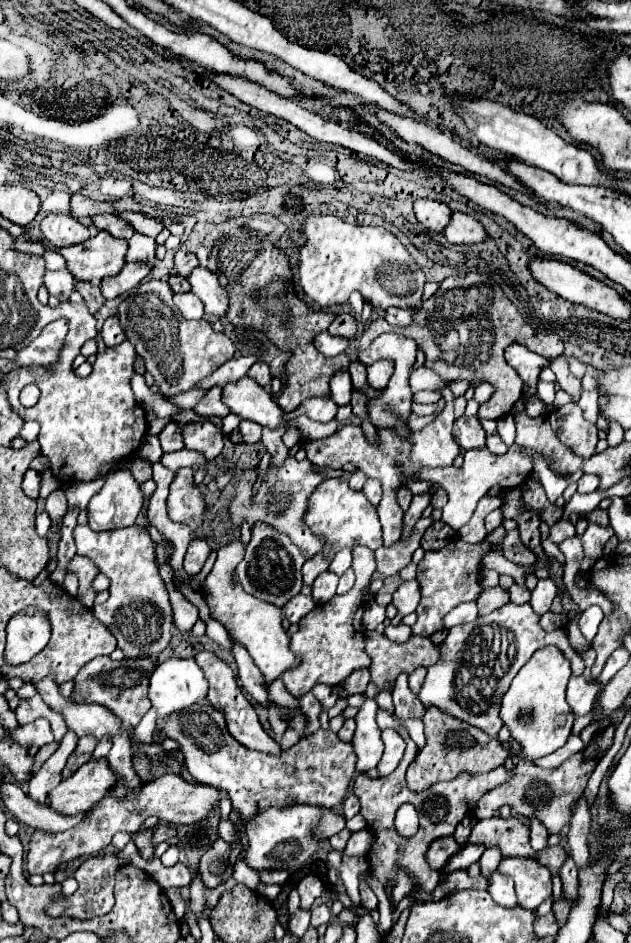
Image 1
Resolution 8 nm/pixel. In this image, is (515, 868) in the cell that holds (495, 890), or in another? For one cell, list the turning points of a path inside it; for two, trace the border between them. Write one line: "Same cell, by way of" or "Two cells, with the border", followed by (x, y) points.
Two cells, with the border (497, 871), (500, 874), (503, 874), (504, 876), (509, 876), (515, 882), (515, 891), (519, 905)

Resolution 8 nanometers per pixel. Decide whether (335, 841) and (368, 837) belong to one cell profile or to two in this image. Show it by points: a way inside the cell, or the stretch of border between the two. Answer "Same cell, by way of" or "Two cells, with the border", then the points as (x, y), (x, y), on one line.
Two cells, with the border (342, 853), (344, 851), (344, 848), (346, 847), (346, 844), (348, 843), (348, 840), (350, 839), (350, 836), (353, 833)

